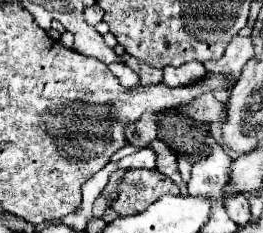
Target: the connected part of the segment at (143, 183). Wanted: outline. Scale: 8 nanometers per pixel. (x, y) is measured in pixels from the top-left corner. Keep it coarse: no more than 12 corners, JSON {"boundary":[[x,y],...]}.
{"boundary":[[128,171],[112,209],[136,215],[178,185],[158,171]]}

